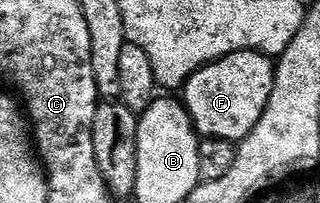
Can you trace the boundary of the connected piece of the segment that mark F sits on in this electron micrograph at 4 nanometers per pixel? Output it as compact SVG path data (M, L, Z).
M256 50L232 52L224 58L218 58L216 62L209 63L208 66L201 67L181 90L181 101L193 120L195 133L203 138L229 140L233 144L238 144L247 138L249 132L257 128L257 120L261 120L269 104L269 96L273 96L275 67L276 63L268 55L258 54Z

